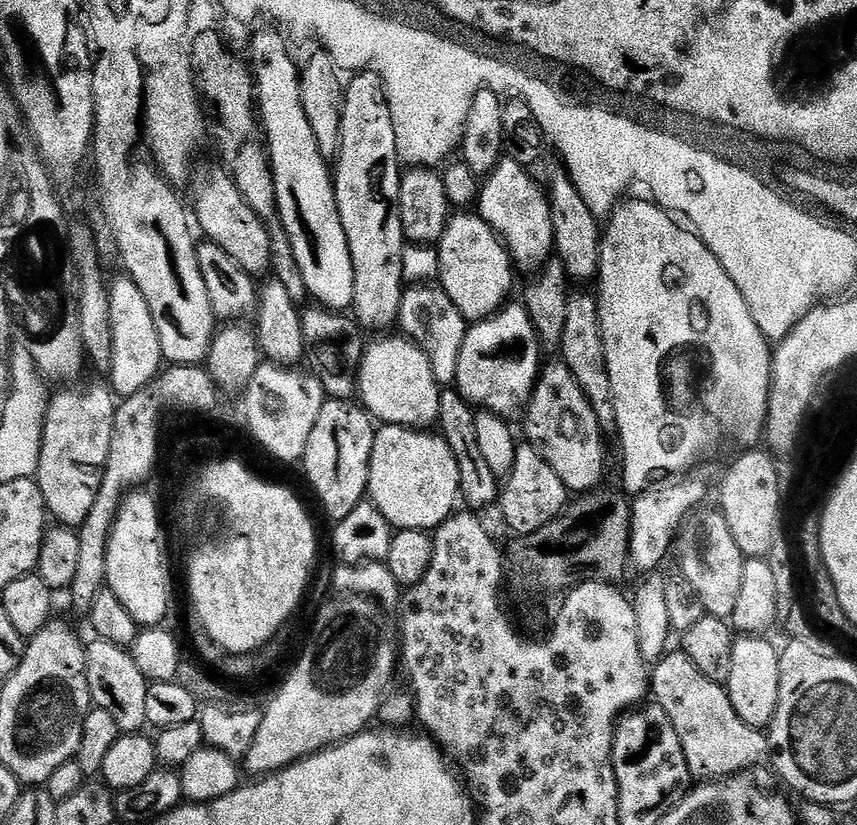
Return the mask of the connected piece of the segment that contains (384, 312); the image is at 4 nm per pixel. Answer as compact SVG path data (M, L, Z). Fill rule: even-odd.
M356 197L348 198L341 204L341 216L343 218L342 230L346 230L348 235L348 245L350 246L350 258L354 262L354 298L351 302L351 307L356 308L354 316L357 321L365 329L368 328L380 328L376 330L384 330L387 324L395 325L397 323L397 316L399 314L399 304L402 302L403 294L406 291L406 275L403 266L403 248L404 244L404 231L402 230L402 218L400 217L400 199L393 199L391 197Z

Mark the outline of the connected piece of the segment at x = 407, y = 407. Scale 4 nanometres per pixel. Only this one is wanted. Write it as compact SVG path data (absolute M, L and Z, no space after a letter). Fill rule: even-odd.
M380 334L377 340L372 340L363 345L363 352L360 355L360 367L356 370L356 390L358 393L358 400L366 409L369 416L373 418L382 418L384 424L400 424L403 428L418 428L421 430L427 429L429 426L435 425L439 421L439 398L442 391L441 385L437 383L434 376L434 370L431 369L430 359L426 356L423 350L408 336L404 334L397 334L398 336L384 336L388 334Z

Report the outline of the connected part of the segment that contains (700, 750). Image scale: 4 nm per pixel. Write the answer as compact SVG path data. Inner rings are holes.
M682 650L665 651L664 655L653 663L650 668L650 692L653 692L655 703L666 710L670 722L674 722L674 730L678 730L678 742L682 742L682 754L686 754L689 773L710 772L714 778L735 773L743 766L748 766L751 760L756 760L766 748L766 740L757 729L751 728L738 716L738 711L731 705L728 689L718 679L703 672L694 664L691 658Z

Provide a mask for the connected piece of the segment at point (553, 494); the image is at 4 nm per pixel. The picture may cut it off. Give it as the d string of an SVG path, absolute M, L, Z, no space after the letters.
M517 445L515 459L503 479L499 494L500 506L507 524L517 535L530 535L563 510L568 502L568 490L553 472L553 468L542 458L535 447Z

